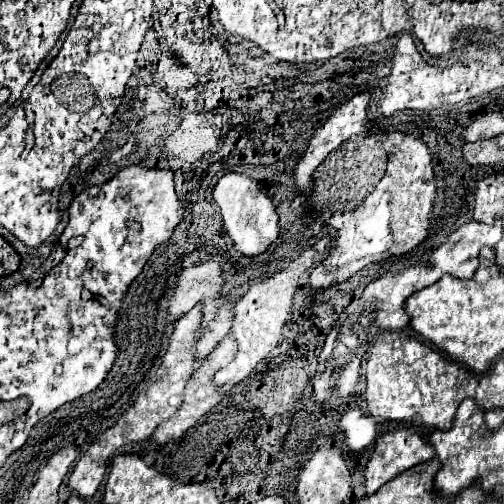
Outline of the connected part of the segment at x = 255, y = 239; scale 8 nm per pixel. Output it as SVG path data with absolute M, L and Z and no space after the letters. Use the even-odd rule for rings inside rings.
M226 173L214 187L214 199L224 217L224 233L228 233L242 255L264 253L278 237L278 213L270 197L258 187L256 181L240 173Z

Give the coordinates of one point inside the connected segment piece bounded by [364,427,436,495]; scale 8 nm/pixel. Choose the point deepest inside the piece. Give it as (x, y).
(399, 450)

